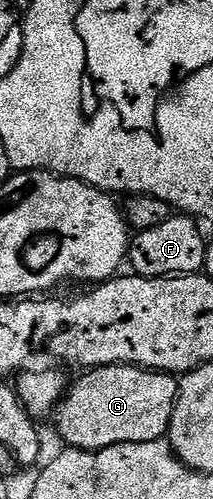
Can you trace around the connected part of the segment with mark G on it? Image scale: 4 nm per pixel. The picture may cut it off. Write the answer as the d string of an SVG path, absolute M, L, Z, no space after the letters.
M109 364L105 368L95 368L84 373L82 380L72 381L71 387L66 391L64 400L61 401L56 413L57 432L66 441L70 448L81 448L85 452L98 452L107 446L119 446L127 442L155 442L162 439L169 431L169 423L173 417L173 411L177 405L177 394L179 391L179 380L176 375L167 372L155 372L148 368L134 368L132 364Z

